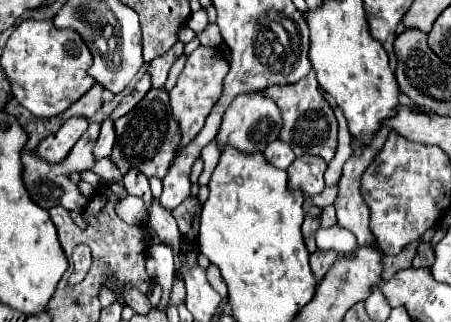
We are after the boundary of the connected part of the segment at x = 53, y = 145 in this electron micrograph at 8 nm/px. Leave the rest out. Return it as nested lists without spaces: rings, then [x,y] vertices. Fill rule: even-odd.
[[[81,117],[67,119],[55,135],[49,135],[39,143],[39,147],[35,149],[35,155],[47,163],[63,161],[69,155],[73,143],[79,139],[79,135],[87,131],[87,125],[89,125],[87,119],[81,119]]]

